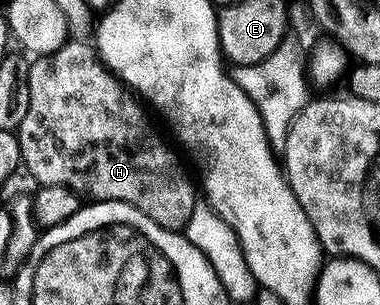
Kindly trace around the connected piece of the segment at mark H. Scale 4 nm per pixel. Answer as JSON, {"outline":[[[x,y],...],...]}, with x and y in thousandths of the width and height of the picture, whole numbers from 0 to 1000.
{"outline":[[[179,128],[174,144],[161,148],[147,170],[132,170],[126,184],[108,184],[79,200],[71,230],[71,279],[76,282],[76,361],[66,361],[66,387],[55,387],[55,413],[45,426],[50,452],[50,521],[58,548],[71,551],[71,564],[87,587],[103,590],[105,607],[118,603],[174,603],[179,616],[205,630],[211,646],[237,649],[242,659],[295,656],[297,662],[329,662],[371,702],[403,715],[426,748],[471,754],[489,738],[492,721],[508,702],[518,666],[518,616],[503,607],[503,590],[492,580],[487,554],[471,541],[471,525],[461,515],[461,498],[439,472],[426,472],[408,449],[408,433],[397,423],[397,407],[387,397],[387,380],[355,341],[334,341],[332,315],[303,282],[305,266],[289,246],[276,243],[274,226],[253,203],[245,170],[221,134]]]}

